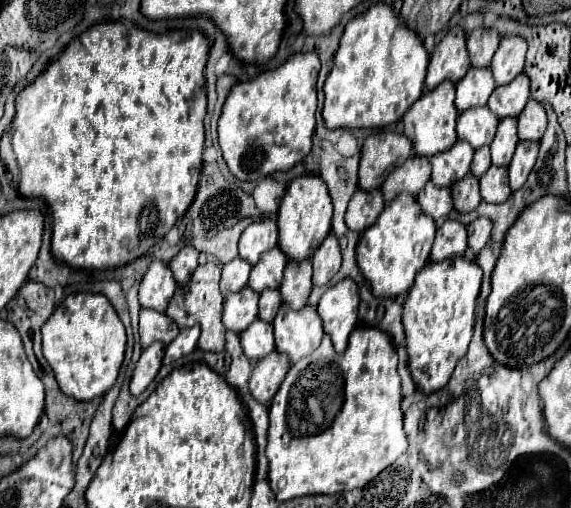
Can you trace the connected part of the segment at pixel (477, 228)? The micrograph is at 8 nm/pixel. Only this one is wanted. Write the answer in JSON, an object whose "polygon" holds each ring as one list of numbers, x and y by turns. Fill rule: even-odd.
{"polygon":[[479,217,467,225,467,231,469,231,469,249,477,255,487,245,487,239,491,235,491,221,487,217]]}

